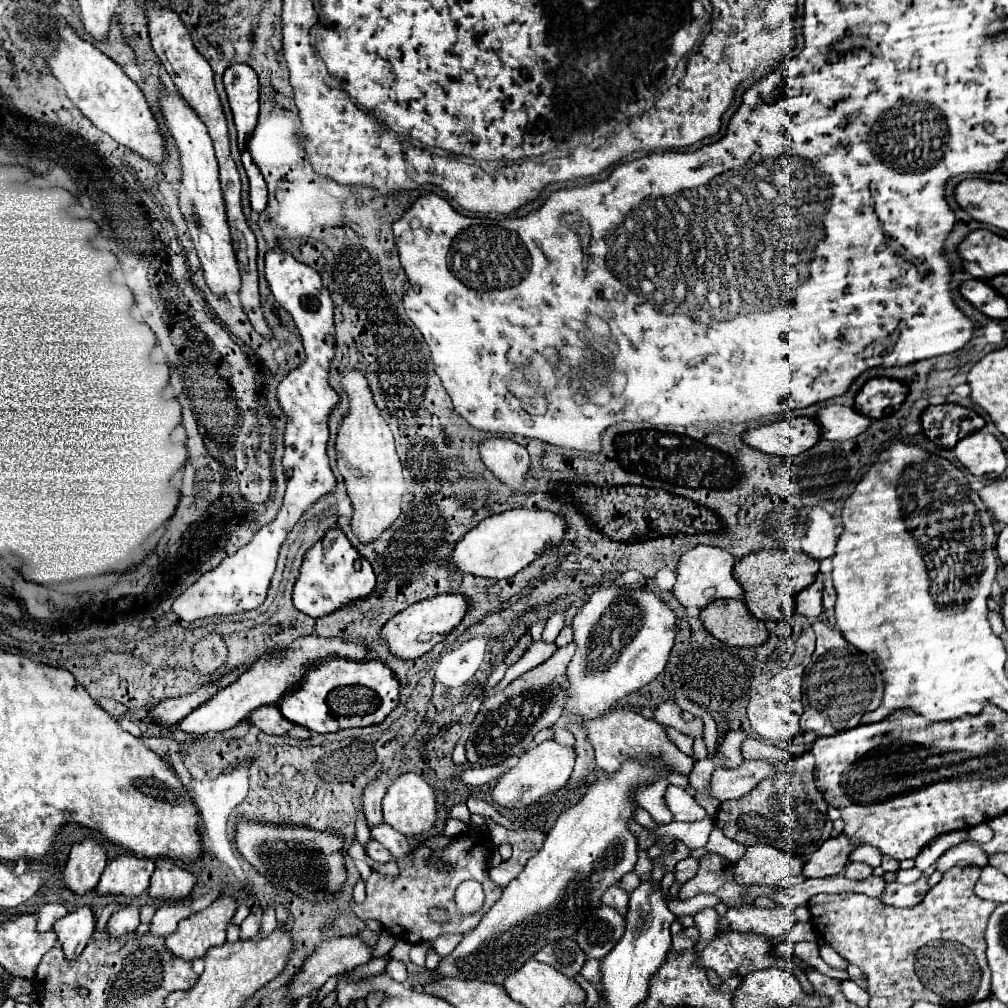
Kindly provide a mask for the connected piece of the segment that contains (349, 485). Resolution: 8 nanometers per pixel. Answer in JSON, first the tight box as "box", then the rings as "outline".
{"box":[336,369,406,543],"outline":[[[352,369],[342,373],[340,383],[348,395],[350,407],[348,407],[348,415],[342,417],[342,423],[338,427],[336,463],[338,463],[338,471],[344,477],[346,491],[350,495],[352,509],[354,509],[350,527],[362,543],[368,543],[378,539],[380,533],[386,527],[390,527],[390,523],[400,515],[400,499],[406,489],[406,481],[402,477],[400,459],[394,451],[394,437],[390,425],[376,409],[366,377],[358,369]]]}

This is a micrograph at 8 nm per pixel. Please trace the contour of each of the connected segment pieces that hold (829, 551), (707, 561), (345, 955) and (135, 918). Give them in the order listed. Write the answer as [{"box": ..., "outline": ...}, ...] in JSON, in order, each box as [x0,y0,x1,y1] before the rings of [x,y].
[{"box":[800,505,838,559],"outline":[[[818,505],[812,507],[808,521],[806,521],[804,537],[800,539],[802,551],[814,559],[830,557],[830,555],[834,555],[836,539],[838,539],[838,533],[836,533],[836,525],[832,521],[832,515],[826,513]]]},{"box":[674,545,742,607],"outline":[[[696,545],[686,551],[678,561],[678,579],[674,585],[674,595],[684,607],[706,607],[714,599],[742,599],[742,587],[732,577],[736,557],[732,557],[722,547],[712,545]]]},{"box":[288,935,370,1003],"outline":[[[356,935],[336,937],[322,943],[296,973],[288,999],[296,1003],[296,999],[302,995],[308,995],[316,987],[322,987],[332,975],[344,975],[346,971],[368,963],[370,957],[370,947],[366,947]]]},{"box":[108,907,140,937],"outline":[[[122,907],[108,921],[108,933],[118,937],[126,931],[134,931],[140,925],[140,909],[138,907]]]}]

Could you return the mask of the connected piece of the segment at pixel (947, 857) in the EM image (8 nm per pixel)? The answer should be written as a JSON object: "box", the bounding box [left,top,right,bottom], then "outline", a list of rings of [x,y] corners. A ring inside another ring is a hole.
{"box":[936,839,988,873],"outline":[[[966,839],[966,841],[962,841],[962,843],[958,843],[958,845],[954,845],[942,853],[942,857],[936,861],[936,871],[946,873],[952,867],[956,867],[960,861],[970,861],[976,867],[986,867],[988,855],[982,851],[978,841]]]}

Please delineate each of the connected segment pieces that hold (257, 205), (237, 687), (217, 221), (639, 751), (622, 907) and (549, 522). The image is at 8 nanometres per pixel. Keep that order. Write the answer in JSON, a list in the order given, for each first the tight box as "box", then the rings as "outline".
[{"box":[242,151,266,211],"outline":[[[242,151],[242,163],[246,169],[246,175],[250,179],[250,207],[252,211],[262,211],[266,207],[266,181],[260,173],[260,169],[254,165],[248,151]]]},{"box":[174,635,368,737],"outline":[[[306,635],[296,639],[292,645],[288,645],[280,659],[268,657],[266,661],[258,661],[252,665],[244,677],[240,675],[238,681],[228,685],[226,689],[220,689],[212,699],[208,699],[204,705],[194,709],[180,725],[176,725],[174,731],[182,731],[192,737],[214,737],[218,733],[224,733],[232,727],[236,727],[242,719],[246,719],[254,709],[262,705],[276,705],[284,693],[288,693],[304,675],[304,671],[314,665],[320,659],[326,657],[344,657],[360,661],[364,659],[368,649],[362,645],[362,641],[342,641],[342,639],[324,639],[316,635]]]},{"box":[158,85,240,295],"outline":[[[166,85],[160,89],[160,97],[158,97],[158,105],[160,111],[164,115],[166,121],[166,131],[168,135],[174,139],[178,155],[180,155],[180,171],[182,171],[182,179],[178,183],[178,203],[180,203],[180,211],[184,215],[184,221],[188,225],[188,231],[192,235],[196,253],[200,257],[202,263],[202,271],[204,271],[204,279],[208,283],[208,287],[216,293],[216,295],[226,295],[230,293],[238,293],[240,289],[240,273],[238,273],[238,265],[236,265],[236,255],[232,249],[232,241],[230,241],[230,233],[228,233],[228,221],[226,221],[226,213],[224,213],[224,199],[222,199],[222,191],[220,191],[220,181],[218,181],[218,163],[214,157],[214,147],[212,147],[212,139],[206,131],[206,125],[200,121],[200,117],[196,115],[196,111],[190,109],[190,105],[184,101],[184,97],[180,97],[178,89],[168,89]]]},{"box":[582,709,694,775],"outline":[[[608,709],[608,713],[602,713],[600,717],[588,721],[582,719],[582,725],[586,729],[586,737],[594,747],[596,753],[596,765],[604,771],[616,771],[622,761],[626,759],[638,759],[638,761],[648,761],[652,757],[662,757],[668,763],[668,771],[680,771],[684,775],[688,775],[692,771],[694,759],[688,757],[686,753],[682,753],[666,735],[664,727],[654,721],[654,719],[646,719],[636,711],[630,709]]]},{"box":[602,883,628,915],"outline":[[[616,883],[616,885],[612,885],[612,887],[608,887],[606,891],[604,891],[604,895],[602,895],[602,905],[612,905],[612,907],[616,907],[622,915],[626,915],[626,909],[628,909],[628,893]]]},{"box":[446,509,566,579],"outline":[[[512,509],[492,515],[470,529],[446,557],[446,567],[452,573],[472,573],[492,579],[508,579],[538,559],[546,549],[560,543],[566,523],[560,515],[540,509]]]}]

